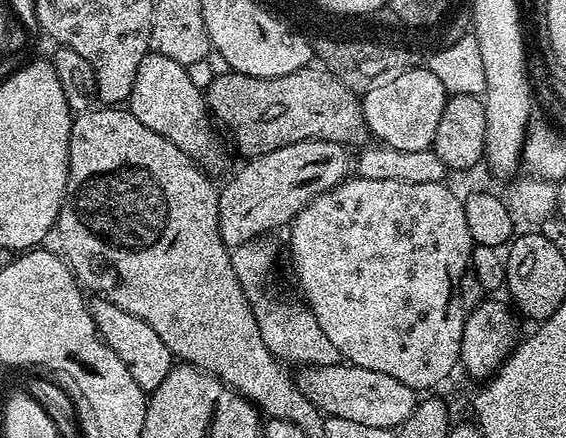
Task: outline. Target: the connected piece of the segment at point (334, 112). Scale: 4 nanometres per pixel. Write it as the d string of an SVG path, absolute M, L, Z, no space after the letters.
M314 65L296 69L296 73L284 73L284 77L271 79L248 77L244 73L231 70L223 75L215 75L212 85L208 85L204 94L213 122L223 132L226 130L230 134L235 149L246 159L255 159L264 153L272 153L272 149L280 149L284 145L292 145L305 139L336 141L343 145L351 145L350 143L362 145L368 139L366 118L359 92L348 89L335 75Z

